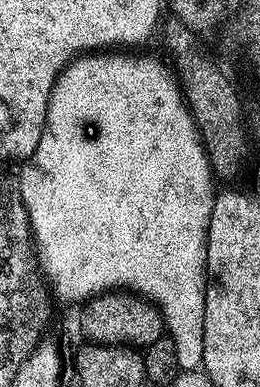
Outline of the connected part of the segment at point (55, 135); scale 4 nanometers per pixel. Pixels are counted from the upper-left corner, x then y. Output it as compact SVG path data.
M93 52L77 58L60 74L49 100L47 127L41 132L37 148L30 158L22 163L23 171L17 174L17 181L21 200L31 221L37 257L53 285L54 293L59 293L63 298L79 298L78 300L93 298L105 290L116 288L126 288L140 294L142 298L155 303L162 312L166 333L173 340L173 344L177 344L177 364L180 371L184 371L189 370L191 364L191 342L195 342L193 326L203 324L203 301L207 291L207 229L213 201L213 170L208 163L207 153L203 151L191 111L183 101L178 81L173 77L172 71L166 65L163 67L155 58L130 58L127 54L130 53Z

